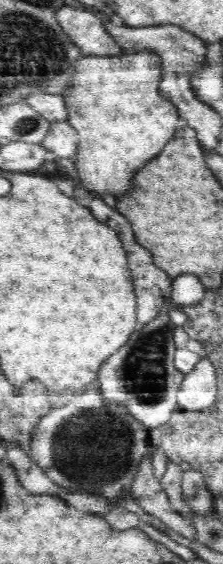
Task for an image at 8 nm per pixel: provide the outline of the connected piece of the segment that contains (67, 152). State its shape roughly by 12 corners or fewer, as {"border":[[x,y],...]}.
{"border":[[55,121],[42,142],[52,157],[77,153],[79,134],[68,121]]}

